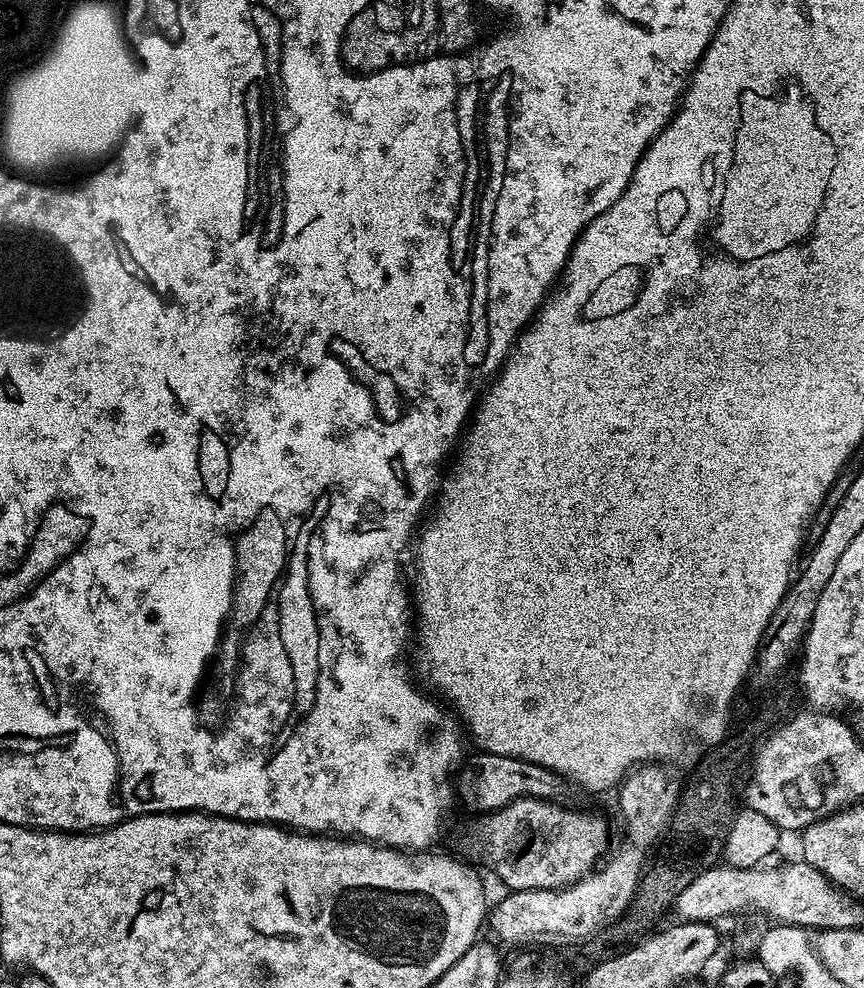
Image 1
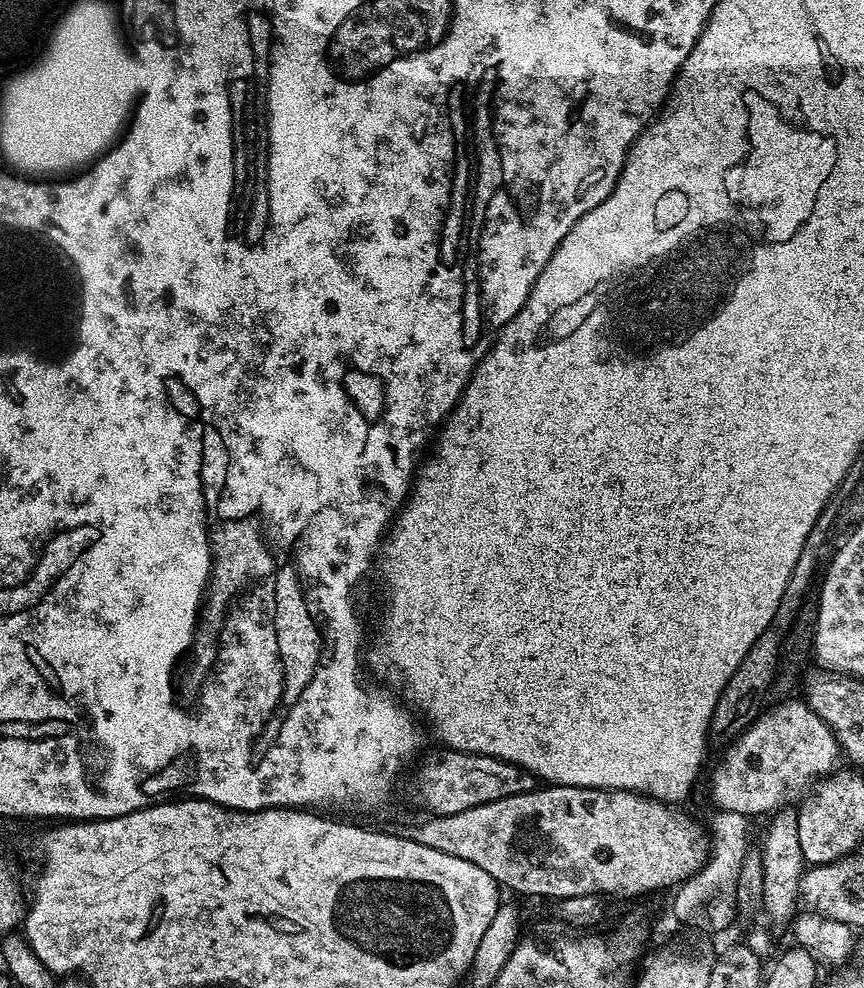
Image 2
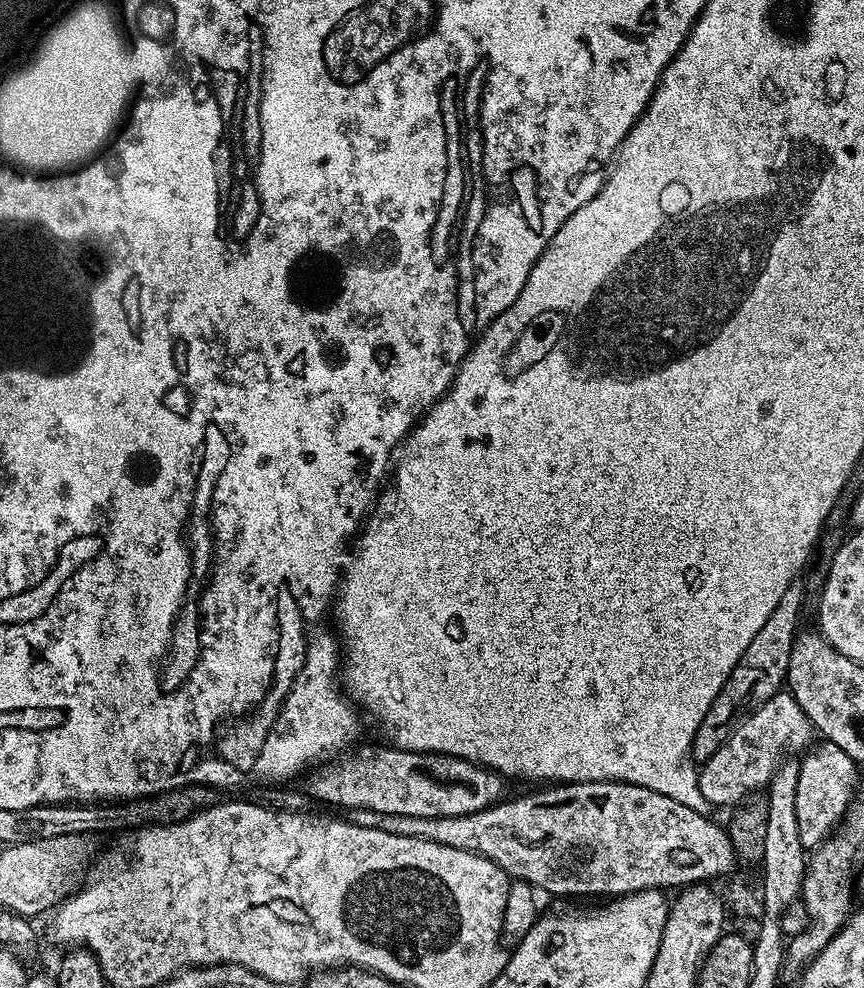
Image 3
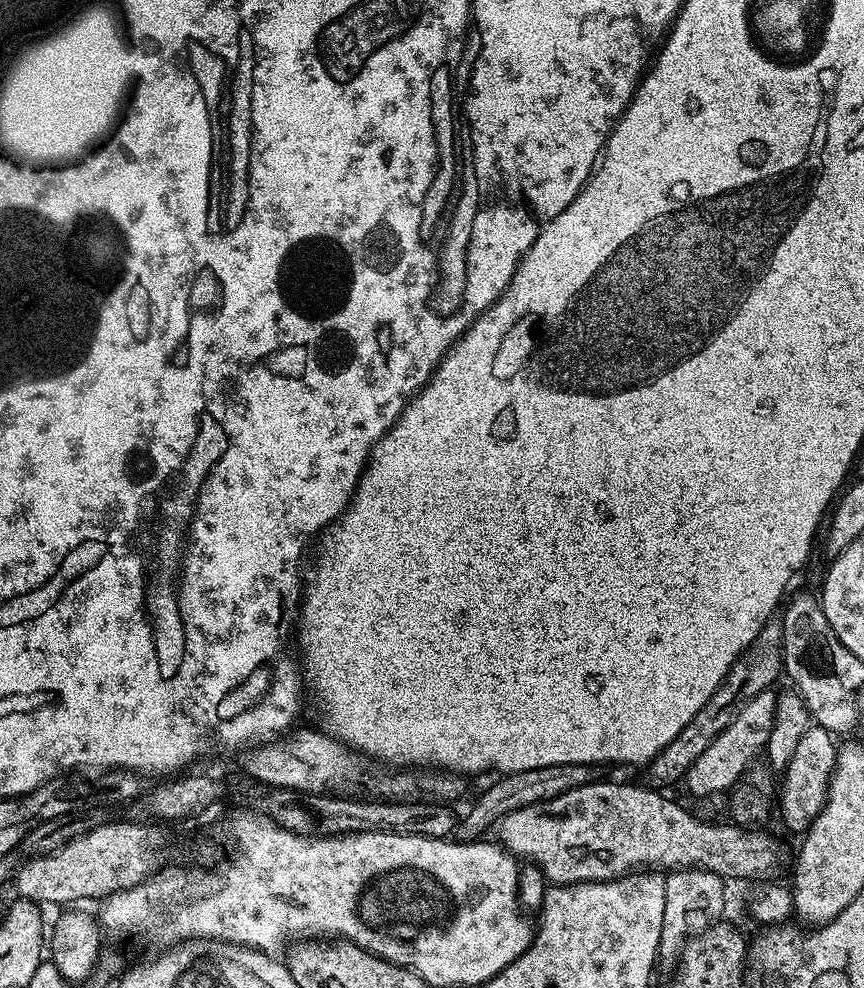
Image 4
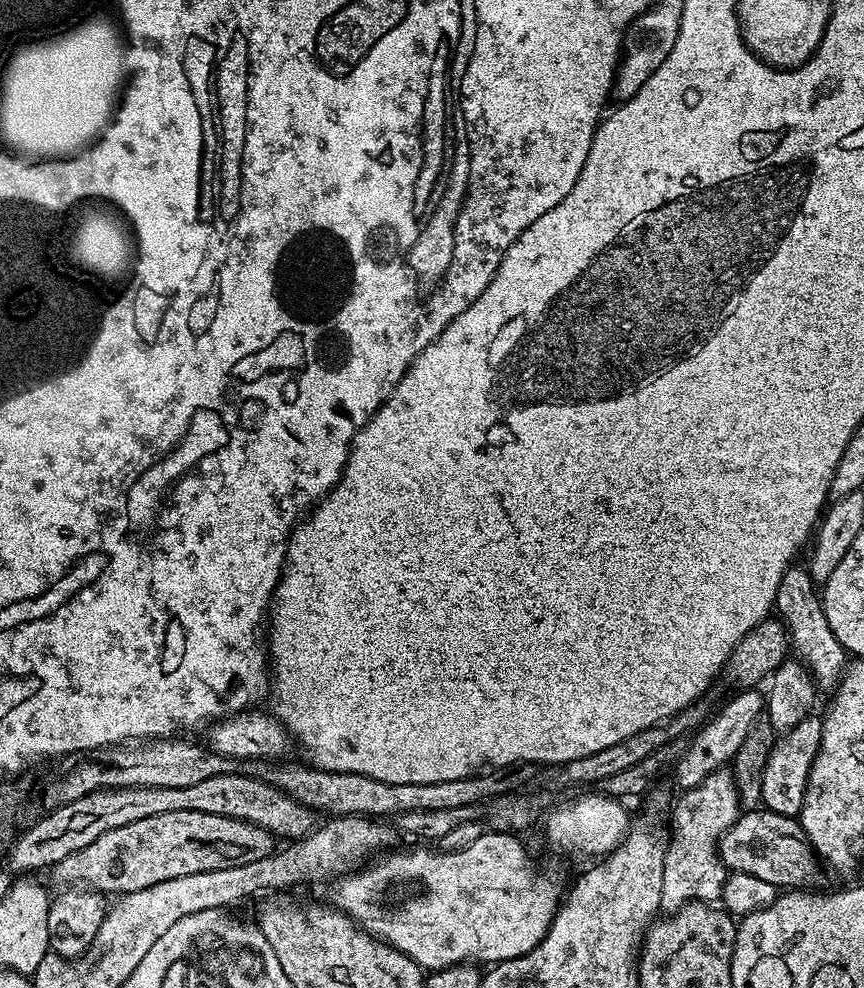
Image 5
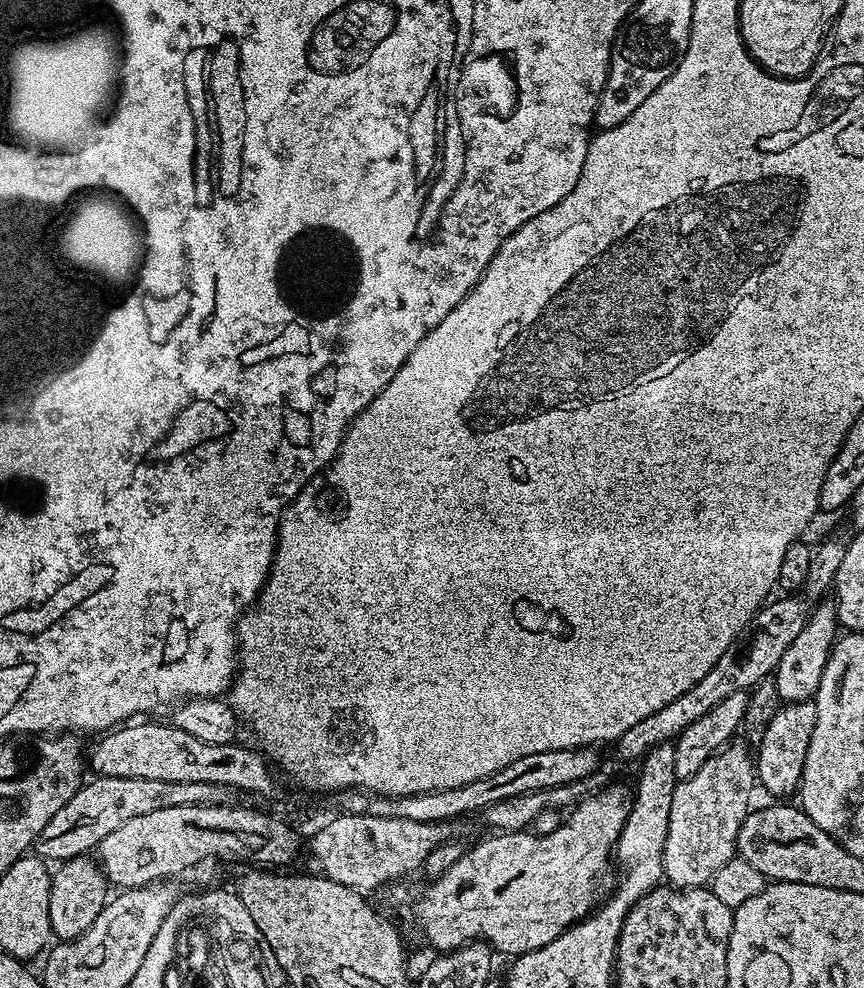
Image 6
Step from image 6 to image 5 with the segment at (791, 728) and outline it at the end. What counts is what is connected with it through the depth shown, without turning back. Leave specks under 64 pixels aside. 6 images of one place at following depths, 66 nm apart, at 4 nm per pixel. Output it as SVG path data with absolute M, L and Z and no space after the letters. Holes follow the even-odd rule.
M811 714L802 718L796 726L775 741L761 780L762 804L767 811L793 816L802 808L808 776L816 755L820 752L822 732L823 719L819 715Z

